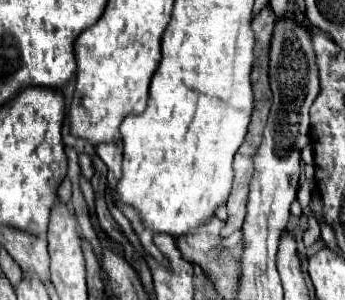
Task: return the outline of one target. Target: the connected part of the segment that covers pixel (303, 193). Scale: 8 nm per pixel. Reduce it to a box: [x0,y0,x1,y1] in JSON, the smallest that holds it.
[297,180,315,208]

